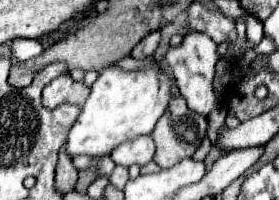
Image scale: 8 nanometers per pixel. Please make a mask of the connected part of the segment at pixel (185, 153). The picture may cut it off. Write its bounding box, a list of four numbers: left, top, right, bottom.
[151,96,207,168]

